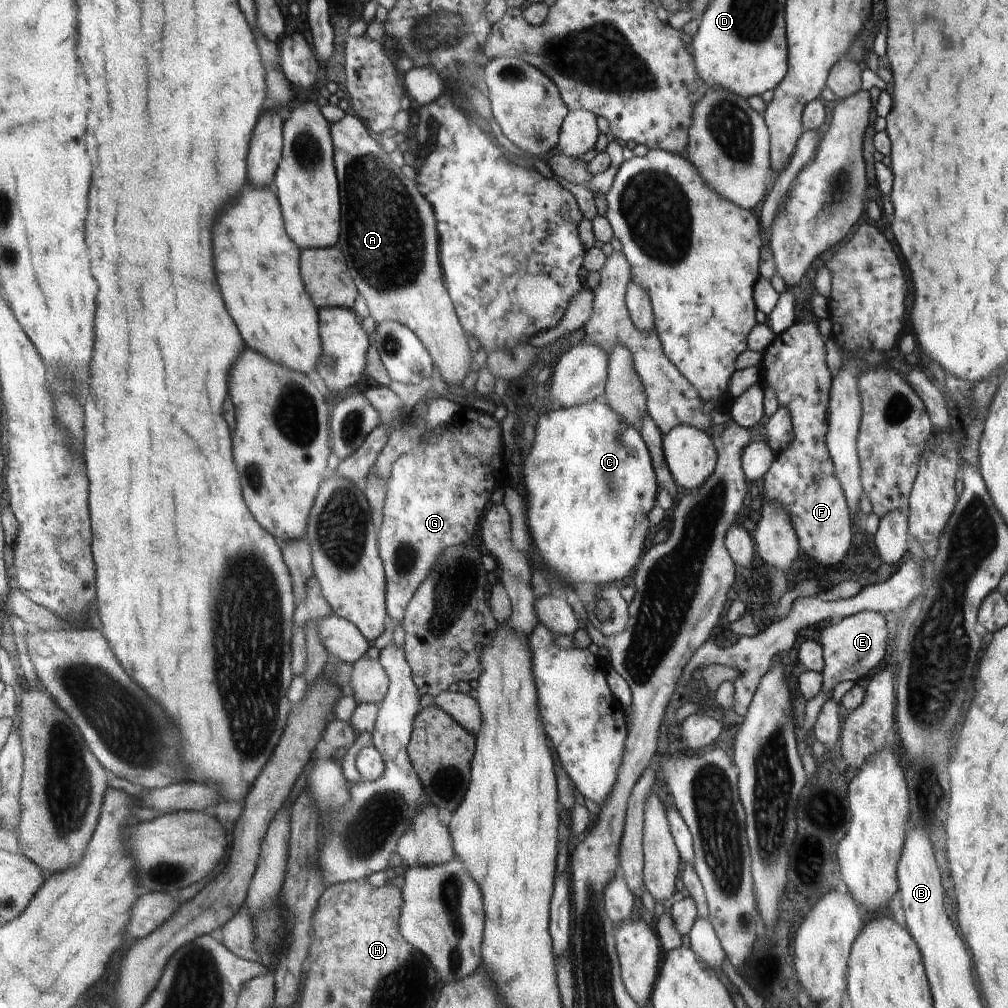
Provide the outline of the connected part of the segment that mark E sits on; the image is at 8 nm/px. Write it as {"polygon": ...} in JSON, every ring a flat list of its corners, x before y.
{"polygon":[[864,611,848,616,840,622,830,624,822,630,818,642,823,650,825,662,822,670,823,683,821,691,832,697,832,690,843,680,860,682,868,675,872,668,878,668,886,656,888,648,887,622,883,613,878,611]]}

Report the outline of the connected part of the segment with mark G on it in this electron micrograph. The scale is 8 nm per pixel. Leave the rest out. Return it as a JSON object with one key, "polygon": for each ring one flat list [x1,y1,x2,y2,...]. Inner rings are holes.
{"polygon":[[460,408,447,425,437,430,434,439,417,444,394,463,391,479,385,487,386,498,380,540,381,557,388,581,388,605,394,626,405,619,405,610,413,595,438,565,438,556,448,546,466,544,478,526,478,518,496,488,496,476,502,472,500,426,492,415,472,408]]}

